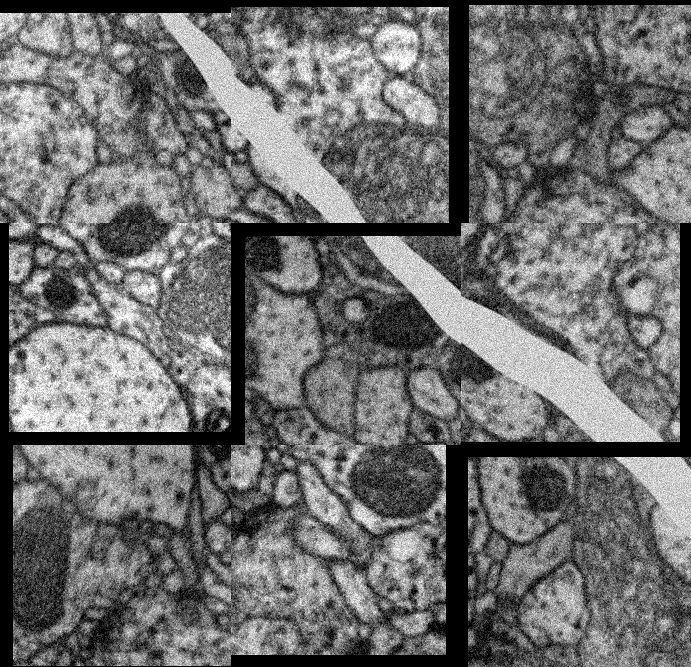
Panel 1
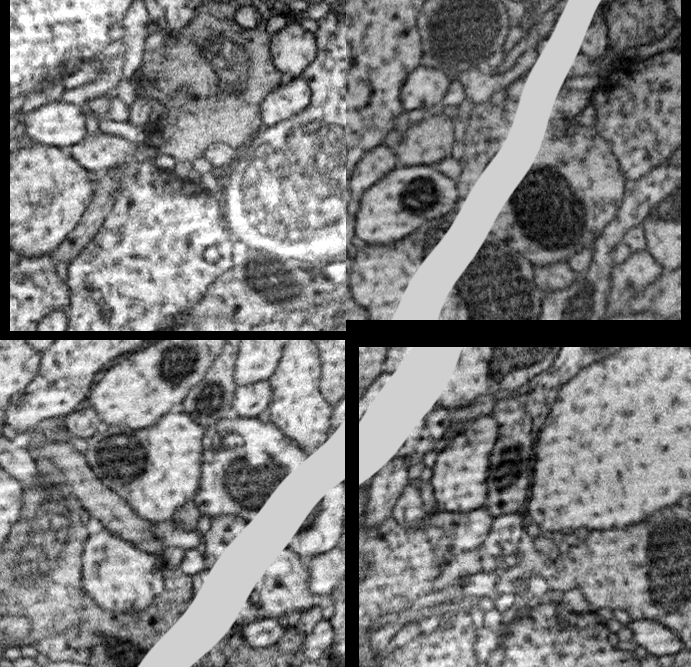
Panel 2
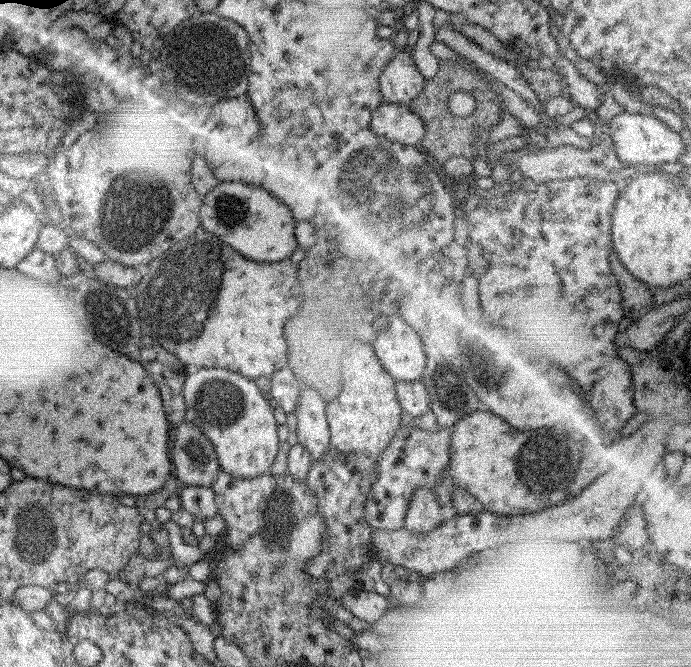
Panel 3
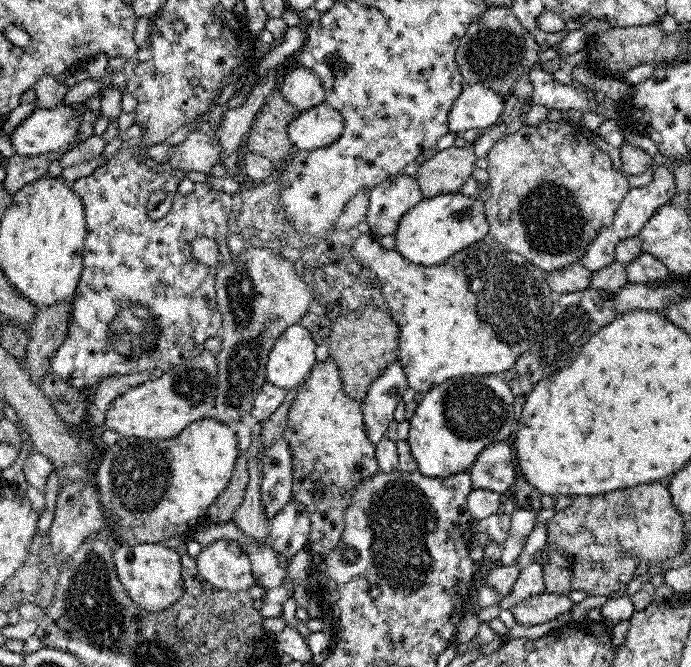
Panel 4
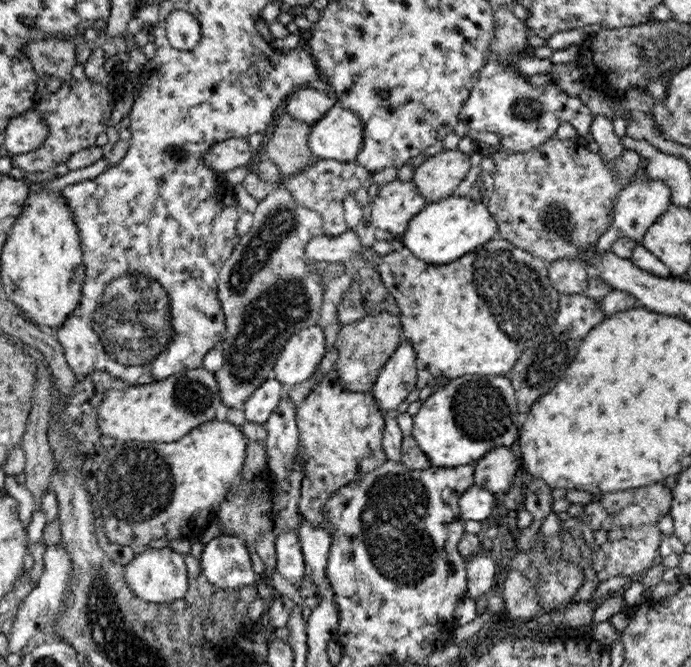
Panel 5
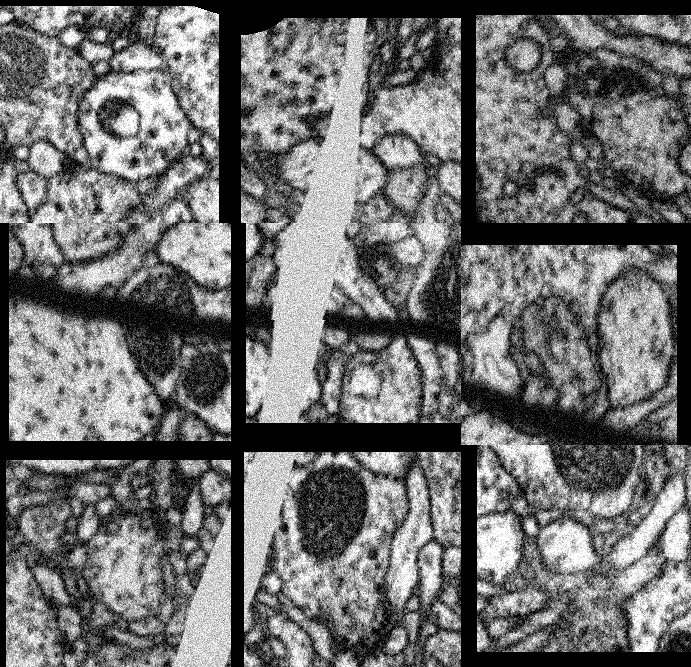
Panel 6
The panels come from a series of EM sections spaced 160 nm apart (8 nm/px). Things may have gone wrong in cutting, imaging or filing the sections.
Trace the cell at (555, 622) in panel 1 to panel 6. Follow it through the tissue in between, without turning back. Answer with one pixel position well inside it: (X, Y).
(565, 548)

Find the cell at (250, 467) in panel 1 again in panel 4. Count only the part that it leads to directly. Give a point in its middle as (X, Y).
(453, 422)

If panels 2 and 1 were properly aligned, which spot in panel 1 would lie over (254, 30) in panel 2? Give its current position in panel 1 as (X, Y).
(437, 32)

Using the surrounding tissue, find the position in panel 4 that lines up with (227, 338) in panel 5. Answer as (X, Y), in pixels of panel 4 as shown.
(227, 338)

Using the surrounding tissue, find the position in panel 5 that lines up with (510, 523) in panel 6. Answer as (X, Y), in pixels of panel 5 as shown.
(219, 551)

